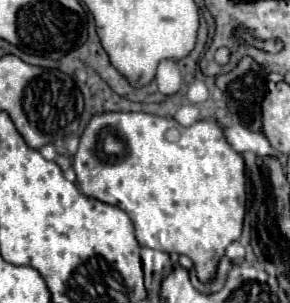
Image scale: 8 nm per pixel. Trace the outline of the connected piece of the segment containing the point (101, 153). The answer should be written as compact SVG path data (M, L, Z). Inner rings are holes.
M100 113L90 119L80 137L80 147L74 155L74 171L86 197L116 205L128 213L136 229L136 239L142 247L190 257L202 283L214 279L218 261L222 259L226 247L242 235L242 221L246 213L244 159L230 147L216 121L196 121L190 127L182 127L172 117L148 113ZM170 127L180 129L180 141L170 143L164 139L164 133Z

